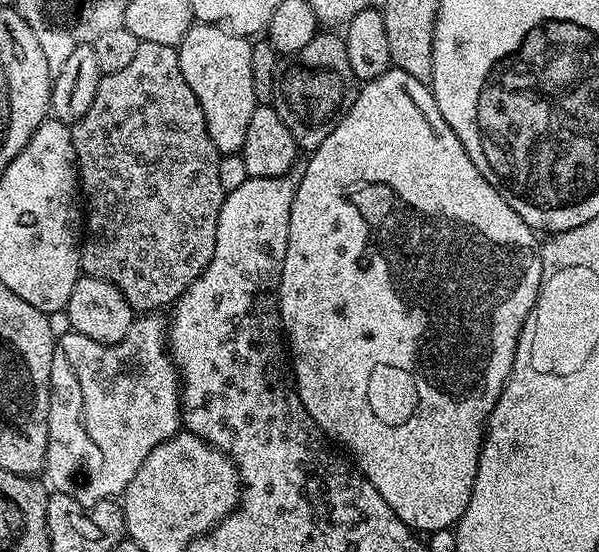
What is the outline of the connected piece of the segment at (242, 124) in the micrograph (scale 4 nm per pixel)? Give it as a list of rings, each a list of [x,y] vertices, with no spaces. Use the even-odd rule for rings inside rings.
[[[195,22],[184,34],[181,44],[177,47],[180,58],[180,70],[184,74],[184,82],[192,86],[192,94],[200,102],[200,110],[204,110],[204,122],[208,126],[208,138],[216,146],[220,154],[241,153],[244,137],[248,134],[248,122],[252,119],[254,109],[259,107],[256,90],[252,82],[252,44],[245,36],[232,34],[219,24],[199,24]]]

